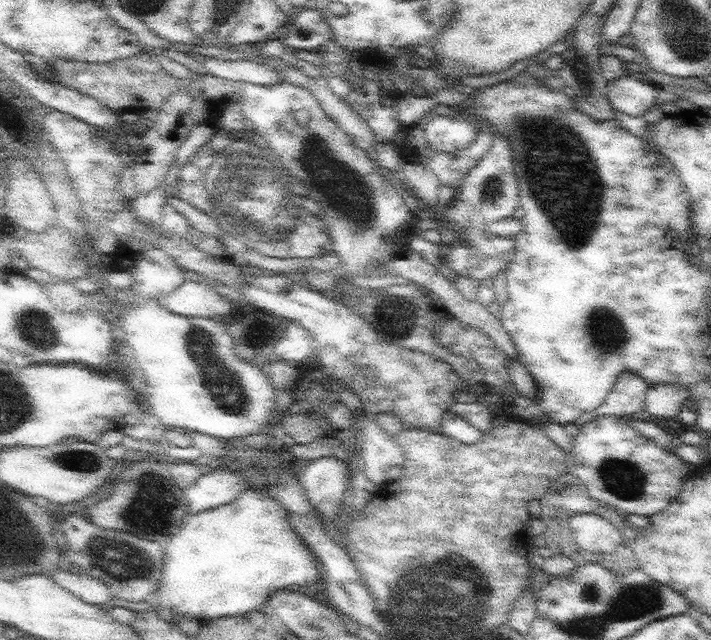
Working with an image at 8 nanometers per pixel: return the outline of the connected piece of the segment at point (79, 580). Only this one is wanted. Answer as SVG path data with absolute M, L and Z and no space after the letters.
M54 570L52 572L52 577L54 578L56 584L68 588L90 604L96 604L100 606L108 607L108 602L112 600L114 592L98 578L94 578L86 573L72 574L68 570Z

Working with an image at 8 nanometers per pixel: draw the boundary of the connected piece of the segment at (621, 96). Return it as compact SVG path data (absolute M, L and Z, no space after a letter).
M628 74L607 82L607 95L612 106L628 116L644 116L655 105L659 91L655 85Z

